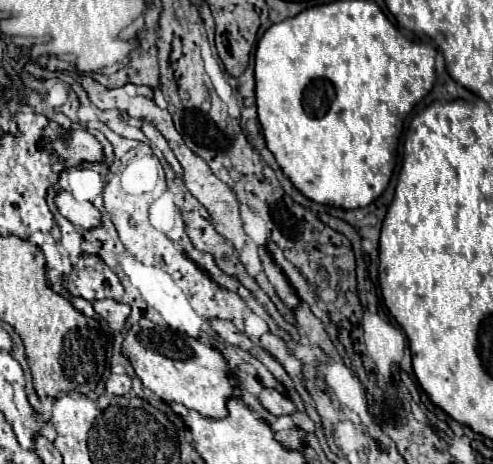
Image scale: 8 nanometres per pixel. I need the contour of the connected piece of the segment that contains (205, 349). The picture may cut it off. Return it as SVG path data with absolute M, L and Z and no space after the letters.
M140 319L140 323L130 327L122 351L134 365L134 371L144 387L166 403L182 403L184 407L214 419L228 415L226 401L234 397L234 385L228 363L218 349L170 327L160 327L148 319Z

